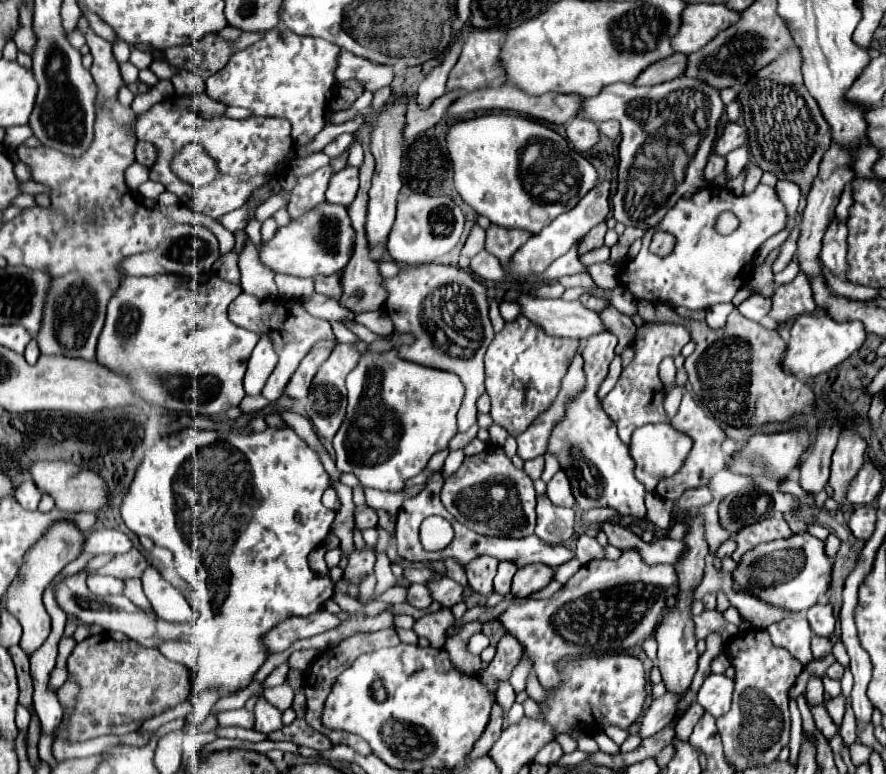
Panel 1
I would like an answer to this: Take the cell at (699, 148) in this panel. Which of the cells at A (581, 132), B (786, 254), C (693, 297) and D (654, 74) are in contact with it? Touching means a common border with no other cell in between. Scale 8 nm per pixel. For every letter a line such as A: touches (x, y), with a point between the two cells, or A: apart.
A: touches (587, 119)
B: apart
C: touches (664, 214)
D: touches (656, 84)

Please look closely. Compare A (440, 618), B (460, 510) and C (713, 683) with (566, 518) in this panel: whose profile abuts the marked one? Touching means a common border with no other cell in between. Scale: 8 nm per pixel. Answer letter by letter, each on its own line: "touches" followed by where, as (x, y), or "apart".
A: apart
B: touches (535, 514)
C: apart

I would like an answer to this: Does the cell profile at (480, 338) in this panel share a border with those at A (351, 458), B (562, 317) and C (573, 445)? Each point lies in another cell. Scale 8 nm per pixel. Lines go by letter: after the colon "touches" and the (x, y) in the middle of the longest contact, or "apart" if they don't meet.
A: touches (440, 369)
B: apart
C: apart

